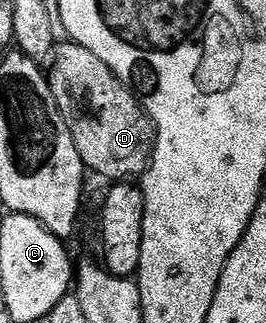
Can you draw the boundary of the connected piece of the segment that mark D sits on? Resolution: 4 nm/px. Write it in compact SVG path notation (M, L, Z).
M75 43L57 44L46 76L54 103L78 147L89 174L109 177L109 182L124 183L143 174L152 159L154 130L137 96L86 47Z

